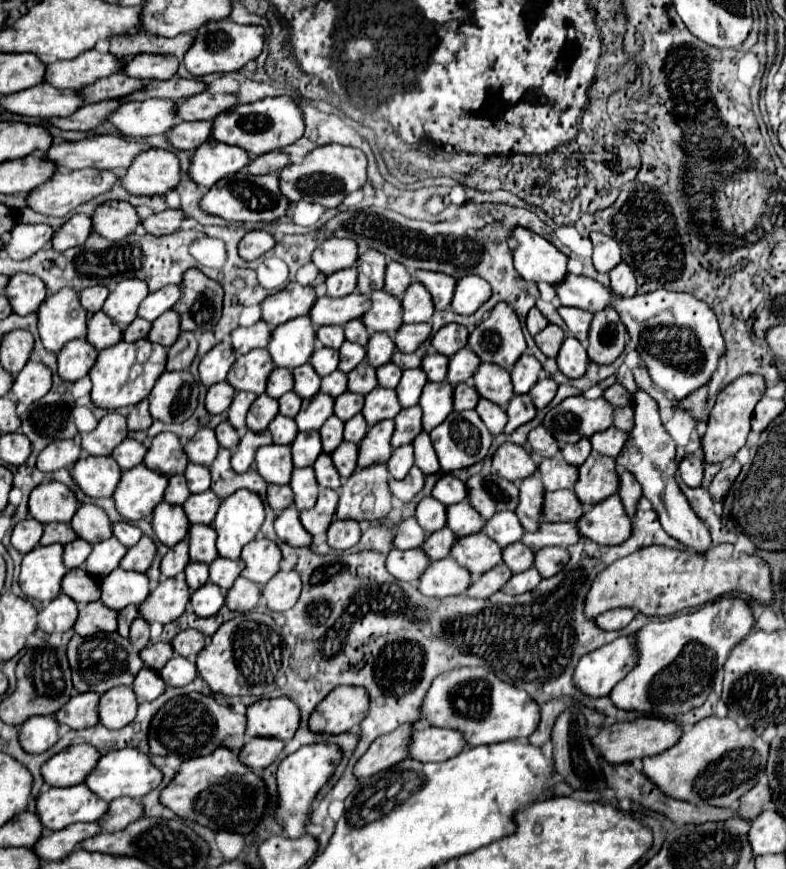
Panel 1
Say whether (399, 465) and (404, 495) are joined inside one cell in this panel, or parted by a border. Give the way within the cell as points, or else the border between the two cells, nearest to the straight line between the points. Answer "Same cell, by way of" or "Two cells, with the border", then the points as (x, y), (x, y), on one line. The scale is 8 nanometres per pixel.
Two cells, with the border (390, 478), (395, 478), (398, 480), (404, 479), (407, 476), (407, 473), (410, 471), (410, 468), (413, 467), (414, 464)

